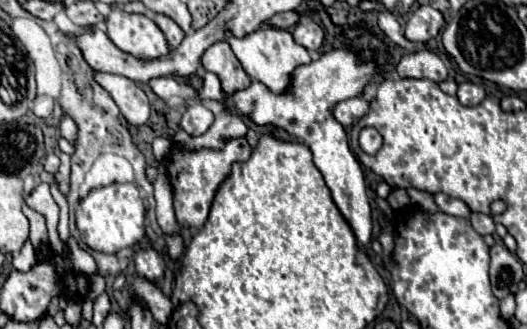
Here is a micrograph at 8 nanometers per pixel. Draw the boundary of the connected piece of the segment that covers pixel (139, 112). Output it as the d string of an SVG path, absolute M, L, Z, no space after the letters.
M95 72L95 82L111 94L111 98L115 100L127 122L141 126L149 120L149 100L137 82L103 72Z

